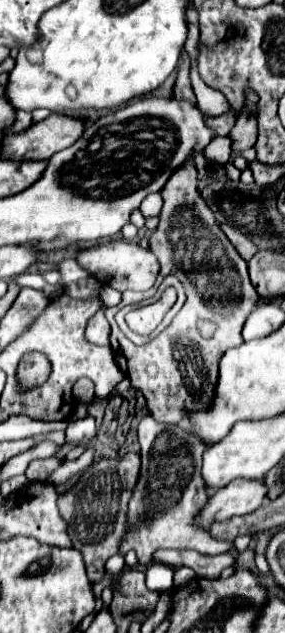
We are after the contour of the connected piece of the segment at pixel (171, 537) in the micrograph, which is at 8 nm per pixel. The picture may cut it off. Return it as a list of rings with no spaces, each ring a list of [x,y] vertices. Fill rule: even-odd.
[[[143,416],[141,424],[139,424],[139,444],[141,444],[139,484],[135,484],[133,496],[129,500],[129,510],[127,510],[129,530],[125,532],[125,536],[121,540],[119,554],[127,554],[129,550],[135,550],[139,564],[149,564],[151,554],[157,548],[189,548],[189,550],[197,550],[201,554],[223,554],[229,548],[233,548],[231,542],[219,542],[219,540],[211,538],[209,532],[195,526],[195,516],[207,502],[207,488],[201,478],[201,456],[205,452],[205,444],[201,444],[197,438],[193,438],[185,428],[157,424],[151,416]]]

